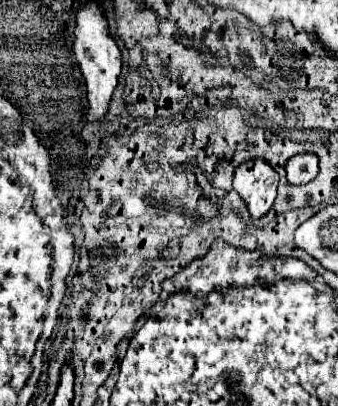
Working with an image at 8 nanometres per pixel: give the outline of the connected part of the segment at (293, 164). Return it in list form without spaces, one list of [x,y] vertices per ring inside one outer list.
[[[299,153],[295,157],[291,157],[285,165],[287,169],[287,179],[291,185],[303,185],[315,179],[315,175],[319,173],[317,167],[319,159],[315,153]]]

